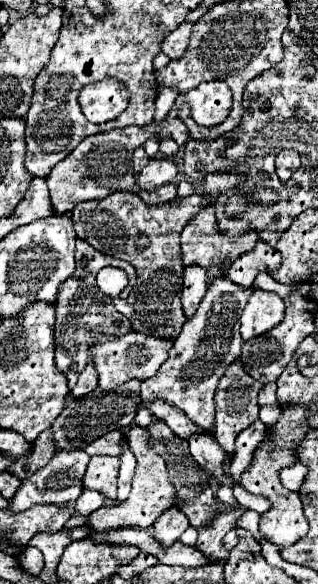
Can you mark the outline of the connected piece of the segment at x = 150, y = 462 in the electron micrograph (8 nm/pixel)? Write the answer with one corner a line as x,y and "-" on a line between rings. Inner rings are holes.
131,426
131,430
127,432
126,440
128,445
131,446
131,452
137,458
137,470
135,470
132,480
132,489
128,499
121,502
120,505
113,506
113,508
101,506
99,510
95,510
89,516
89,524
97,532
113,530
113,528
125,528
125,526
149,528
155,522
155,518
159,518
167,508
175,506
175,496
177,496
175,486
169,480
163,458
151,446
151,436
147,432
147,428

